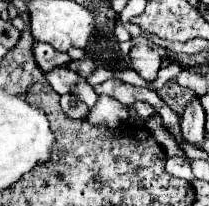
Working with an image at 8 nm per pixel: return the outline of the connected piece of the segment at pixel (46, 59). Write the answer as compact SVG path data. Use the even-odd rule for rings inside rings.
M33 43L33 53L35 53L35 61L37 61L37 65L45 71L45 73L49 73L49 71L53 71L53 69L57 69L57 67L65 67L67 63L71 63L71 57L67 55L67 53L61 53L61 51L57 51L57 49L53 49L51 45L47 45L47 43Z

